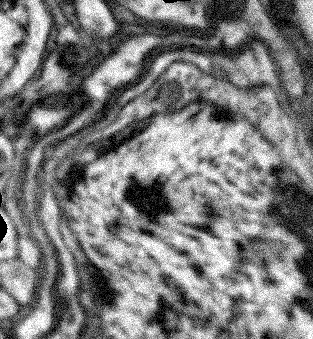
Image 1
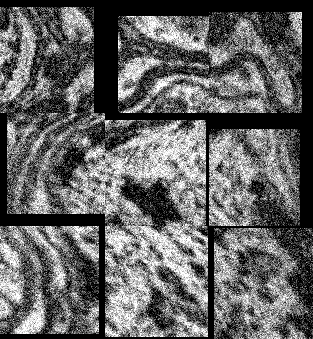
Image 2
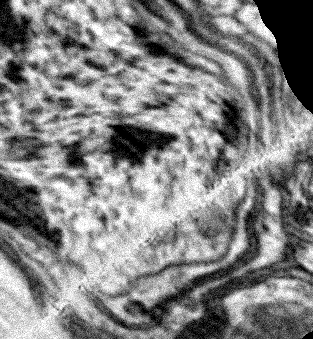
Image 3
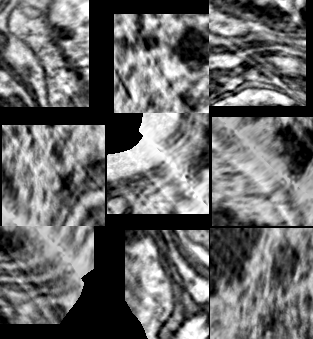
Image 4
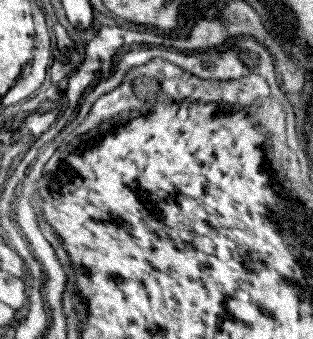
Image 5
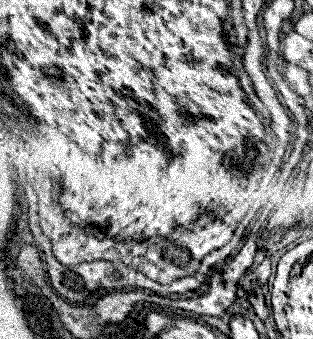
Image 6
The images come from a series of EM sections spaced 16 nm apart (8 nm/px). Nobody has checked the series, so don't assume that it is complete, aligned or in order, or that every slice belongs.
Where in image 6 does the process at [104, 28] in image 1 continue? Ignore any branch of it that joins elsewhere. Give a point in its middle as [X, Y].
[244, 335]

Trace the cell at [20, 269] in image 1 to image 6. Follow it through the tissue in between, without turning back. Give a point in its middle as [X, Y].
[295, 50]

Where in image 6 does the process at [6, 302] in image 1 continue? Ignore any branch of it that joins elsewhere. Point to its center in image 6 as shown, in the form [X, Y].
[309, 25]

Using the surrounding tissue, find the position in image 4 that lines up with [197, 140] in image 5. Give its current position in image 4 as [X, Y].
[226, 158]

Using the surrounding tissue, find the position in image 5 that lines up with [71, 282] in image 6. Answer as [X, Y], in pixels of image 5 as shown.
[250, 57]

